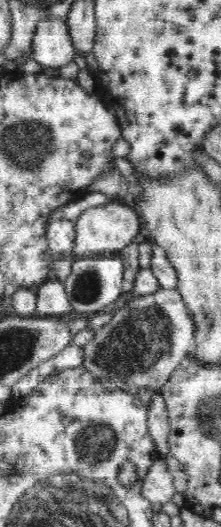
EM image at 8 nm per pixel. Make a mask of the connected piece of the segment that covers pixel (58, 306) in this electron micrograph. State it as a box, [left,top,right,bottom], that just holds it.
[35,279,74,316]

